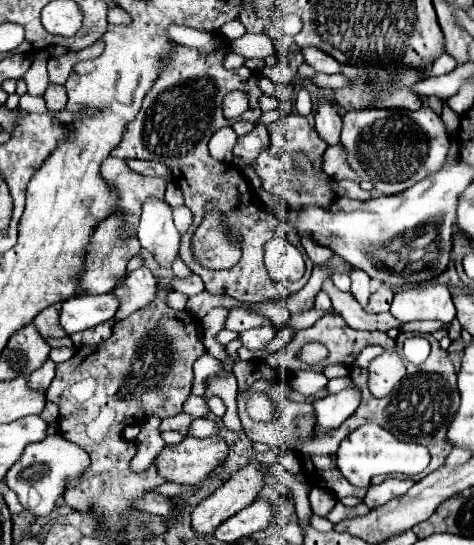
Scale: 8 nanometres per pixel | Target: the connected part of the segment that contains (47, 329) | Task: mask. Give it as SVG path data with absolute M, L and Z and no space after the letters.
M47 306L43 312L39 312L33 320L35 328L43 334L43 336L53 336L53 338L59 338L59 336L67 336L65 332L59 330L59 322L57 322L57 314L59 310L55 306Z

